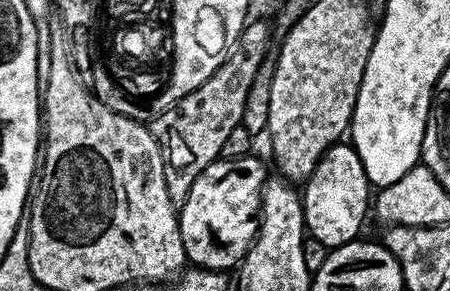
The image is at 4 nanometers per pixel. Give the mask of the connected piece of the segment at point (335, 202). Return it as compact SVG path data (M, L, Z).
M336 144L330 146L321 156L313 176L308 178L301 190L303 204L303 225L306 233L312 238L321 240L329 248L343 246L346 242L356 241L360 237L359 229L363 226L367 214L369 218L369 203L373 198L373 190L365 176L365 168L357 156L354 146Z

